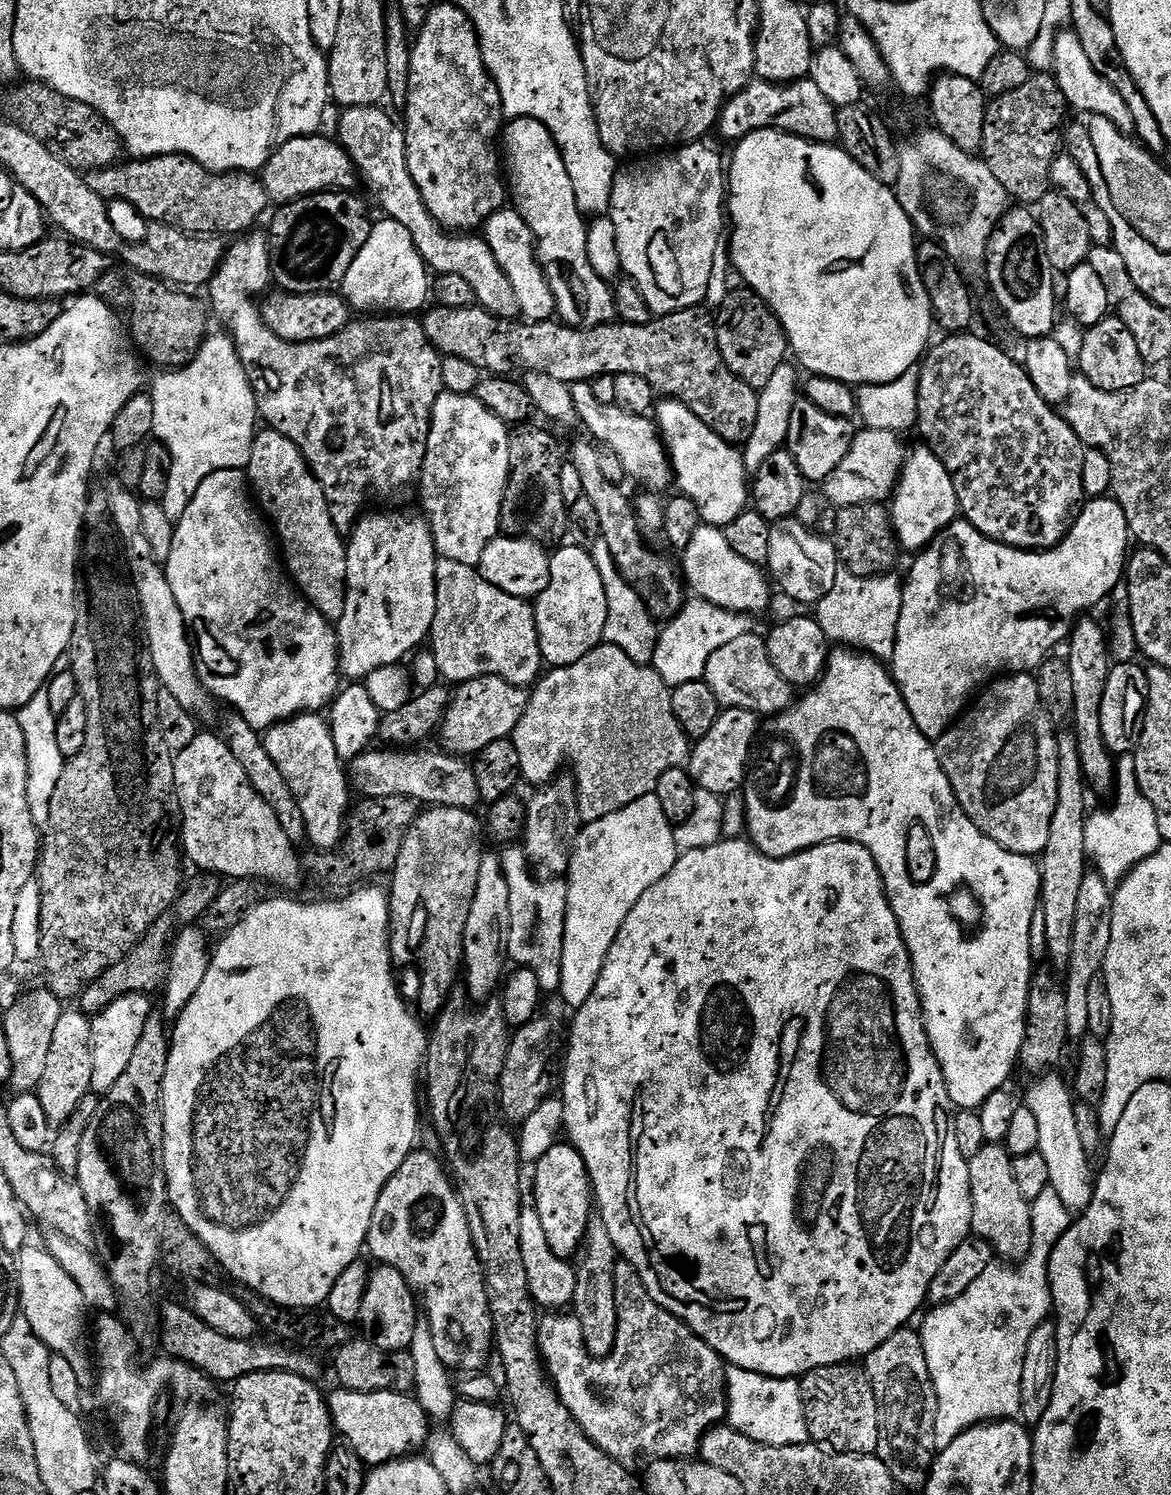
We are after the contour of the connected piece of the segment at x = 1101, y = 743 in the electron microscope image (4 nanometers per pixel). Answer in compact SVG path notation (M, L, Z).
M1081 618L1077 620L1075 628L1072 629L1071 636L1066 641L1066 659L1070 666L1070 675L1074 682L1074 710L1070 721L1071 727L1076 734L1078 742L1078 758L1082 758L1082 770L1084 771L1084 779L1091 791L1096 792L1100 796L1104 796L1113 791L1116 786L1116 763L1114 754L1106 746L1104 735L1102 734L1102 698L1106 694L1106 682L1108 675L1114 663L1112 653L1110 651L1110 636L1104 628L1096 620L1088 620L1092 618Z

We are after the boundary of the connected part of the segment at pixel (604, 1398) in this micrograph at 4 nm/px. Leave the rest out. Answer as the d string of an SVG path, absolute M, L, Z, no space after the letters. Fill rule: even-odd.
M618 1263L613 1276L617 1292L617 1337L613 1350L609 1356L595 1359L591 1364L584 1360L584 1372L592 1372L596 1384L576 1384L576 1400L580 1400L580 1404L570 1405L568 1410L596 1447L625 1466L631 1465L631 1460L643 1452L648 1458L661 1460L695 1457L704 1435L728 1415L726 1361L684 1321L667 1307L663 1308L648 1293L651 1292L649 1285L642 1282L632 1264Z

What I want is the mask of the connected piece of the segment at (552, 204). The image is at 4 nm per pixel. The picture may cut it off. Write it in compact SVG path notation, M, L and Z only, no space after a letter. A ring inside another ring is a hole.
M511 119L502 130L502 154L510 189L510 200L515 212L523 218L533 237L537 241L537 259L544 269L544 275L555 295L557 315L571 328L596 328L600 324L611 323L617 317L615 295L607 281L594 271L589 264L586 251L588 227L584 214L574 198L574 186L571 185L561 152L553 136L536 119Z

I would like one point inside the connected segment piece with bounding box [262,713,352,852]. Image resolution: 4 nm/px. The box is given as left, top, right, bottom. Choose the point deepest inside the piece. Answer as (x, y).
(302, 747)

